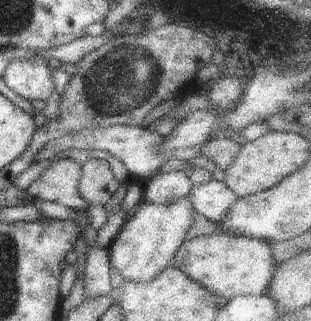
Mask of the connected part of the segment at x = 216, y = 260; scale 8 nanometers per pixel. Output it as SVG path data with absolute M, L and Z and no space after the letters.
M218 233L214 235L199 235L196 238L184 241L176 249L172 257L172 266L179 268L190 279L203 285L212 294L221 296L229 301L234 297L264 295L276 270L275 261L272 255L272 244L267 244L260 239Z

